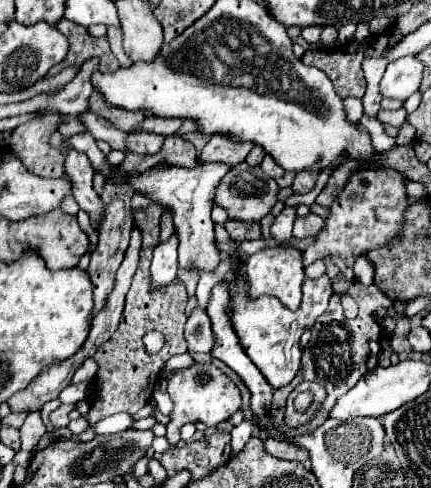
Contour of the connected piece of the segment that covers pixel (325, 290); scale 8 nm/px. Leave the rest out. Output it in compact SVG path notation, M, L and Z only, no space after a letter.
M235 263L231 265L231 277L227 279L229 287L229 307L227 307L227 317L241 341L241 347L245 353L251 357L251 361L259 367L263 377L269 381L271 387L279 389L283 385L289 385L299 371L303 349L299 347L299 337L303 335L305 329L311 329L313 323L323 311L327 309L329 297L333 295L331 289L331 279L328 275L323 275L321 279L307 279L303 285L303 301L299 309L293 313L288 310L276 297L261 295L261 297L249 297L249 281L243 273L243 265Z

